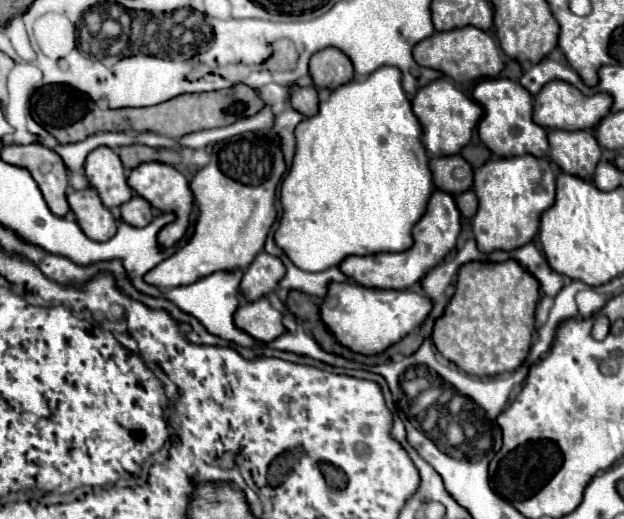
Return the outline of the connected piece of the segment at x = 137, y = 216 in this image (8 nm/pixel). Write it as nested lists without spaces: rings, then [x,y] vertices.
[[[137,194],[129,202],[125,202],[119,210],[121,210],[121,220],[127,222],[129,226],[135,226],[135,228],[143,228],[153,220],[151,204]]]

